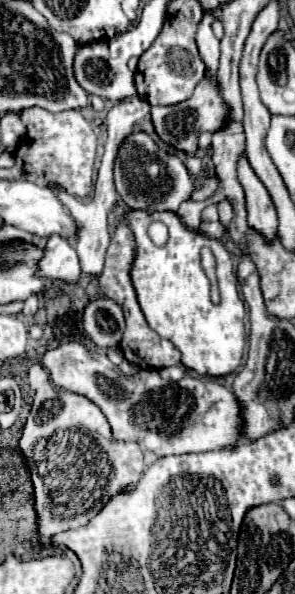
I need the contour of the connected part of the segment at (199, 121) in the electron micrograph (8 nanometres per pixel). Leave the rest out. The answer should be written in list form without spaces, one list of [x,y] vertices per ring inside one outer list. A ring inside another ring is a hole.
[[[205,75],[199,85],[195,87],[195,93],[179,103],[179,105],[171,105],[171,107],[151,107],[151,117],[153,117],[153,125],[155,125],[155,131],[157,135],[167,141],[169,145],[173,145],[175,149],[181,149],[181,151],[187,151],[189,155],[193,155],[197,151],[197,139],[203,131],[211,131],[215,133],[217,129],[221,129],[229,121],[229,105],[225,103],[225,99],[221,97],[221,89],[219,89],[219,83],[215,77],[209,77]]]

